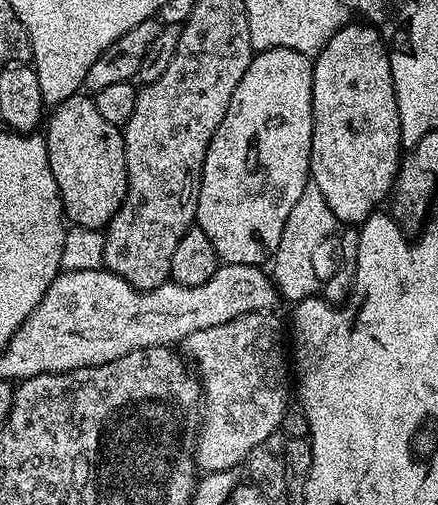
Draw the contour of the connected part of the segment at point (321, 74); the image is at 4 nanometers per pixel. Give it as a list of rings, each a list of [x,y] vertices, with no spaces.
[[[345,23],[341,29],[326,43],[326,47],[315,54],[312,67],[312,168],[310,170],[310,181],[322,191],[326,203],[330,203],[330,211],[334,211],[337,222],[348,227],[359,226],[366,218],[385,204],[386,198],[394,188],[397,173],[400,172],[402,160],[402,142],[400,139],[400,120],[398,119],[398,99],[394,95],[394,79],[392,68],[388,58],[388,47],[384,44],[384,38],[380,36],[380,30],[371,23],[359,23],[352,25]]]

